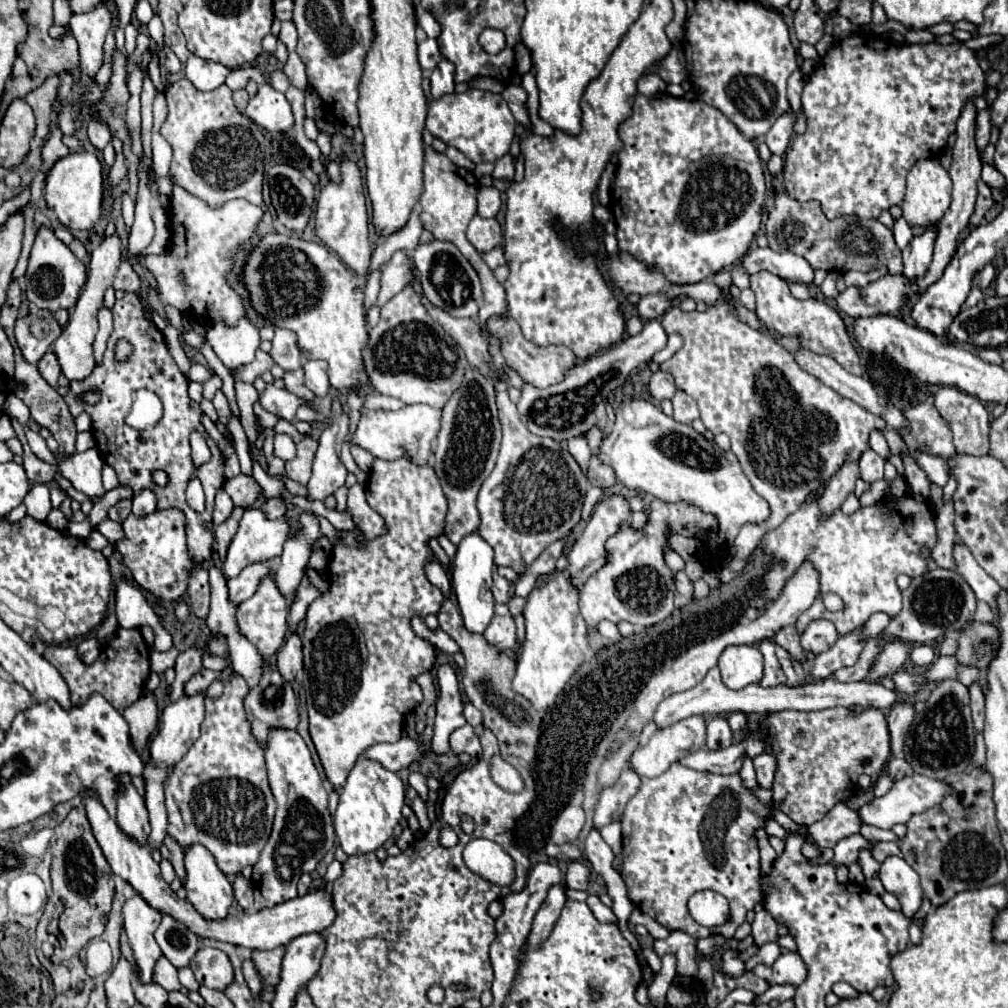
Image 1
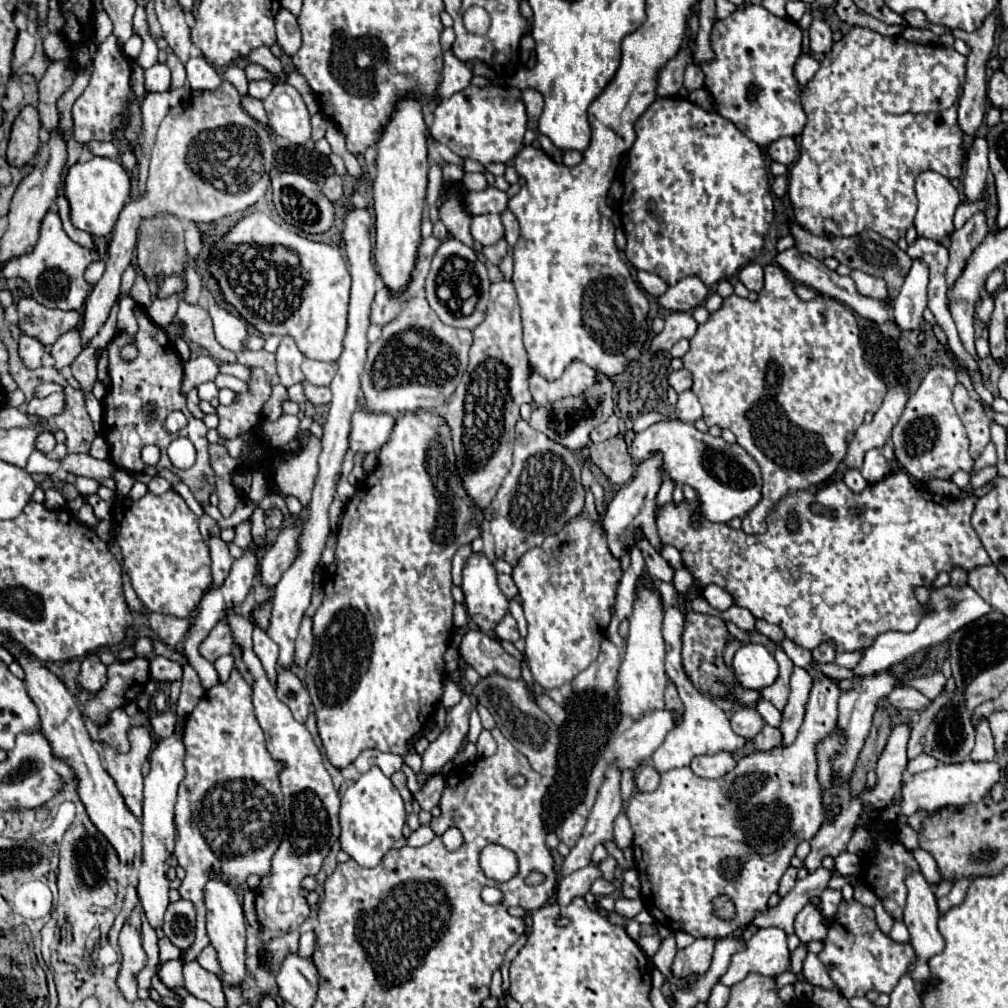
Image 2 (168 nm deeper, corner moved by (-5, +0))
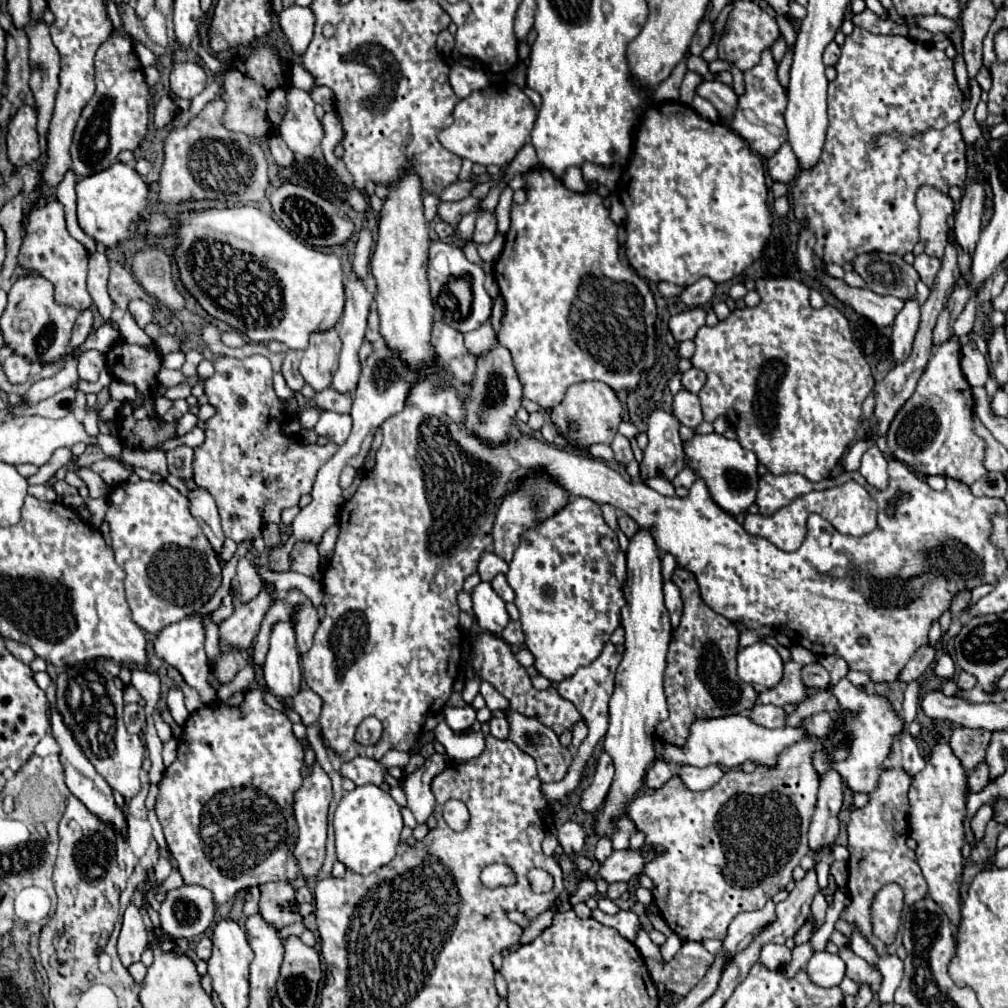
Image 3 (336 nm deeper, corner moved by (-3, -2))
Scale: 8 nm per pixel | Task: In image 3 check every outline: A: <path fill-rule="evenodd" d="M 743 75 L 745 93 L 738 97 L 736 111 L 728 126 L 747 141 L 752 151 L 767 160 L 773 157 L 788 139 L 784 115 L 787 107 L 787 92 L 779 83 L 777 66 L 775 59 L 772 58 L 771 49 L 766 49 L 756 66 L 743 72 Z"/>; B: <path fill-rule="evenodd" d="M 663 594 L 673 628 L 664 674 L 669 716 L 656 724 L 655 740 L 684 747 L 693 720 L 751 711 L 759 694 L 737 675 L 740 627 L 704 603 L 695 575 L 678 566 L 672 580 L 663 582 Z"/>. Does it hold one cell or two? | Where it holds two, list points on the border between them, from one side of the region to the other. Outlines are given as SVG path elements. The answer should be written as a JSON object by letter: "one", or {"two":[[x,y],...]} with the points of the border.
{"A":"one","B":{"two":[[672,580],[679,589],[682,601],[681,617],[673,628]]}}

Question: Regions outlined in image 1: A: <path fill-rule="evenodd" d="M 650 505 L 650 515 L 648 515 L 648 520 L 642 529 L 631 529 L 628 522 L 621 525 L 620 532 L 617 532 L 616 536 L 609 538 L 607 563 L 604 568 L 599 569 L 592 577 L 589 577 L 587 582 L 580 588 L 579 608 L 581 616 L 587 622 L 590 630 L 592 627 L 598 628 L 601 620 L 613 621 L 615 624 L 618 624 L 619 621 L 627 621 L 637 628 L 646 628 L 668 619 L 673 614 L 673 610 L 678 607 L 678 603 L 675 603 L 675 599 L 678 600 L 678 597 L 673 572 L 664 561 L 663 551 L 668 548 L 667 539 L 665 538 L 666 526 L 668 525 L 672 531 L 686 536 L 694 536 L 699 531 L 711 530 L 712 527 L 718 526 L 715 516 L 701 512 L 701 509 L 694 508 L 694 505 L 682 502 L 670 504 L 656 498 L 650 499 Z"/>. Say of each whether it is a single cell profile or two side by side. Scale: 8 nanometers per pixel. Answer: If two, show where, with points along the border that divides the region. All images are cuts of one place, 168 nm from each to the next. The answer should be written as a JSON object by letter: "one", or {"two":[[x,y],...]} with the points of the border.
{"A":"one"}

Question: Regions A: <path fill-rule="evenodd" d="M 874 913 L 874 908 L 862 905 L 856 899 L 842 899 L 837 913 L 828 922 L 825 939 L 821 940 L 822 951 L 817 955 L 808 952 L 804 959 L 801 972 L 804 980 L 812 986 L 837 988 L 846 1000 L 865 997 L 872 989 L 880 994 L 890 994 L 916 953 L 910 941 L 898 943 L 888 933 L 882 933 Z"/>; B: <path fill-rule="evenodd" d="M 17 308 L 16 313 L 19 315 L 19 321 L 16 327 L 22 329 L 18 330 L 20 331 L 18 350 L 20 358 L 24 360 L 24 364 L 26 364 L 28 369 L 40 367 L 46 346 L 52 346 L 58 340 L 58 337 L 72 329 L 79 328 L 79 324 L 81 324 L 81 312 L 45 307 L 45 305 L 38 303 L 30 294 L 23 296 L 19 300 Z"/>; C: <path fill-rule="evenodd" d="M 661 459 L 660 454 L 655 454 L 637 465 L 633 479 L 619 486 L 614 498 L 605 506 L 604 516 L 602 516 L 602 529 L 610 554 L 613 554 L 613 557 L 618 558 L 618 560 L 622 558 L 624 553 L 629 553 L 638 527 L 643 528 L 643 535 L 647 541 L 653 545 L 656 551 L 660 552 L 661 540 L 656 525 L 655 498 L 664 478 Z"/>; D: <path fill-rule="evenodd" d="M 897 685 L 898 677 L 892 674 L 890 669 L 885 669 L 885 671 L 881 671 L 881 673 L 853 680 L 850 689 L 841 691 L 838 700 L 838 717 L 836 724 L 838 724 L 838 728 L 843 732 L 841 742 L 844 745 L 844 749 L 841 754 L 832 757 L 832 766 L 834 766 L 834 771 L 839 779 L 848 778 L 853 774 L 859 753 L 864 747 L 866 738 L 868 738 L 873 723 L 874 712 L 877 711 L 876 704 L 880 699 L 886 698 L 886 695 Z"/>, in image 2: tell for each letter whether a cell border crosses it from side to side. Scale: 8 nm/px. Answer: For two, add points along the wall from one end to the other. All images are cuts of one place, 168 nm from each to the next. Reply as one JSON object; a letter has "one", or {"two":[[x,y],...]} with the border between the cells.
{"A":{"two":[[817,955],[827,971],[835,987]]},"B":{"two":[[20,333],[36,336],[47,345]]},"C":"one","D":"one"}

